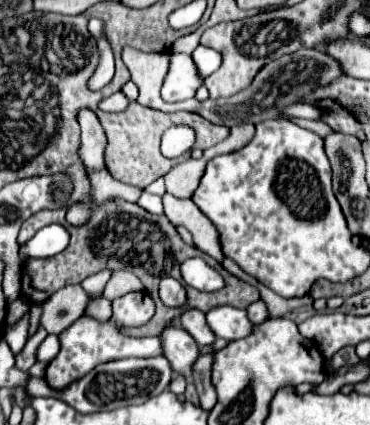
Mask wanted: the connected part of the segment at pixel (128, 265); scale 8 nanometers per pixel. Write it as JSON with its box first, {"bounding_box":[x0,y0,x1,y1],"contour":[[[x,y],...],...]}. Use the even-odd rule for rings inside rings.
{"bounding_box":[22,201,196,335],"contour":[[[110,201],[108,205],[102,205],[90,219],[88,225],[84,227],[66,227],[70,233],[70,243],[68,247],[48,259],[30,259],[26,261],[22,269],[22,291],[24,295],[36,303],[38,299],[46,299],[58,289],[66,285],[76,285],[82,283],[88,275],[94,275],[102,269],[132,269],[132,273],[138,275],[138,279],[144,283],[146,293],[152,297],[156,303],[156,313],[154,317],[134,329],[126,329],[126,335],[158,335],[162,325],[176,323],[176,317],[180,315],[178,307],[166,307],[160,297],[158,297],[158,283],[162,277],[180,277],[178,265],[182,259],[188,259],[196,255],[196,249],[188,247],[178,232],[176,227],[166,218],[160,215],[152,215],[144,209],[140,209],[136,203],[126,203],[126,201]],[[28,279],[36,291],[44,291],[48,295],[28,295]]]}

